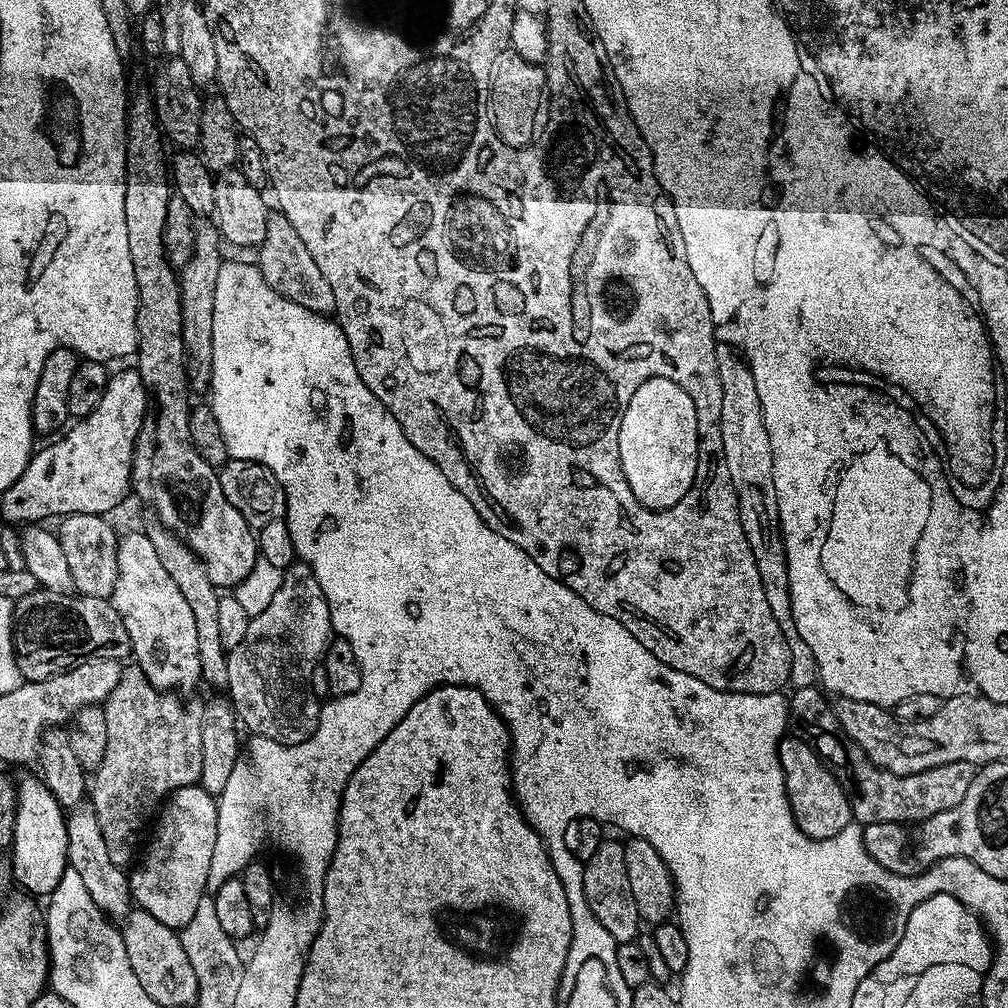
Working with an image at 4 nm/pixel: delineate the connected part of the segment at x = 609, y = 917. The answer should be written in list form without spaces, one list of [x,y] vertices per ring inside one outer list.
[[[605,838],[594,850],[594,858],[590,858],[583,865],[582,877],[584,876],[583,903],[594,910],[594,918],[610,930],[617,944],[633,943],[641,935],[642,921],[638,914],[638,906],[634,902],[634,894],[630,894],[630,877],[626,872],[626,854],[623,843],[618,839]]]

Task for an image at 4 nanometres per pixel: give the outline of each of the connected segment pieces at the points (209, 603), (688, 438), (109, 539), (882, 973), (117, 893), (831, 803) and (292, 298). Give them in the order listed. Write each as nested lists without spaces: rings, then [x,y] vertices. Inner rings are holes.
[[[158,522],[146,528],[154,551],[158,553],[158,558],[162,561],[162,566],[166,566],[166,574],[174,578],[174,583],[178,585],[178,590],[182,593],[182,598],[186,598],[191,612],[194,614],[194,627],[198,630],[198,662],[200,663],[200,674],[203,683],[209,684],[214,690],[224,690],[228,687],[228,652],[222,646],[222,633],[218,630],[218,602],[221,593],[215,584],[210,582],[202,562],[188,549],[187,544],[180,540],[173,532],[163,528]]]
[[[644,376],[636,388],[632,388],[632,396],[628,396],[628,404],[624,404],[624,412],[620,412],[620,428],[616,428],[616,464],[620,464],[621,478],[628,479],[628,496],[632,496],[632,504],[642,503],[642,490],[639,484],[648,484],[659,476],[668,480],[684,480],[679,500],[688,500],[688,493],[693,490],[694,483],[700,479],[700,408],[696,407],[696,396],[680,384],[673,376]]]
[[[73,514],[63,517],[59,521],[60,528],[58,527],[62,554],[66,554],[66,563],[70,566],[76,592],[81,596],[93,596],[99,600],[108,600],[111,597],[114,582],[118,578],[118,532],[115,532],[106,521],[104,516]]]
[[[939,892],[911,911],[908,915],[906,928],[903,930],[902,938],[899,939],[898,946],[875,967],[872,977],[882,985],[896,982],[901,978],[908,978],[915,974],[922,974],[925,966],[934,964],[951,964],[958,963],[967,966],[970,970],[975,970],[981,975],[985,975],[989,968],[992,967],[992,958],[994,955],[994,946],[987,929],[975,912],[969,911],[967,905],[961,903],[954,895],[946,895],[945,892]]]
[[[85,802],[71,809],[67,813],[66,822],[66,854],[68,855],[67,867],[78,870],[78,875],[82,878],[82,883],[86,885],[86,891],[89,892],[90,898],[94,898],[94,906],[102,910],[104,915],[113,922],[123,922],[128,919],[130,909],[134,901],[132,893],[128,891],[129,873],[121,865],[110,862],[110,854],[106,850],[106,838],[102,838],[102,830],[98,826],[98,814],[94,810],[91,802]]]
[[[788,734],[781,740],[780,765],[784,771],[784,785],[790,802],[790,810],[794,814],[796,825],[800,827],[802,834],[806,834],[809,840],[834,838],[834,834],[838,834],[850,822],[850,796],[838,782],[832,769],[817,756],[815,750],[799,734]]]
[[[276,210],[269,215],[266,222],[266,238],[260,244],[258,255],[260,255],[258,267],[262,278],[279,296],[311,312],[335,313],[336,292],[330,290],[328,278],[320,269],[320,262],[310,258],[310,250],[306,250],[306,242],[298,238],[298,230],[290,226],[283,212]]]

